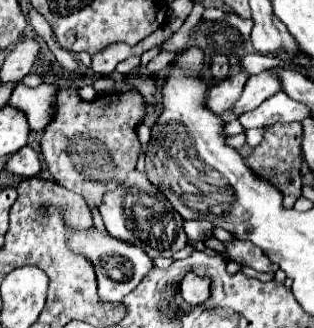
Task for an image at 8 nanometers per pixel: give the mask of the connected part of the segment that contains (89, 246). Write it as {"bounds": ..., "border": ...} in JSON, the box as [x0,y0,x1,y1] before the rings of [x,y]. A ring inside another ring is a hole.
{"bounds":[68,229,154,303],"border":[[[96,229],[80,231],[80,233],[68,231],[68,237],[70,237],[70,243],[68,243],[70,249],[84,253],[92,261],[96,269],[96,277],[98,277],[98,295],[102,301],[110,301],[110,303],[122,301],[126,293],[134,291],[140,279],[144,279],[154,267],[154,261],[148,257],[146,251],[142,251],[142,247],[128,245],[116,237],[104,237]]]}

